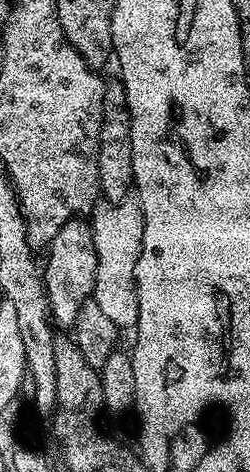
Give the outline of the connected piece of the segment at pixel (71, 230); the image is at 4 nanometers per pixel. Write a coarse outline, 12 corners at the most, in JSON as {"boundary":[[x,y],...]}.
{"boundary":[[72,218],[48,247],[45,295],[72,328],[97,284],[95,230]]}

